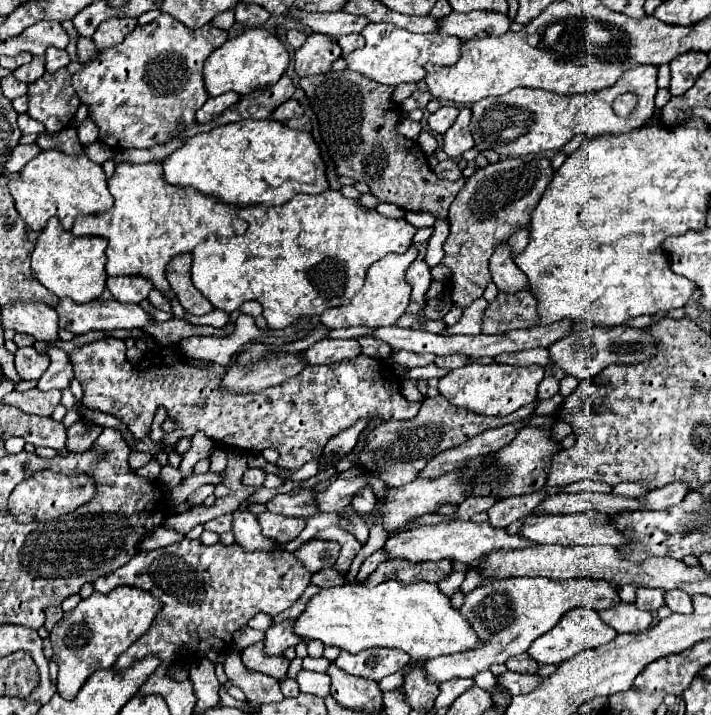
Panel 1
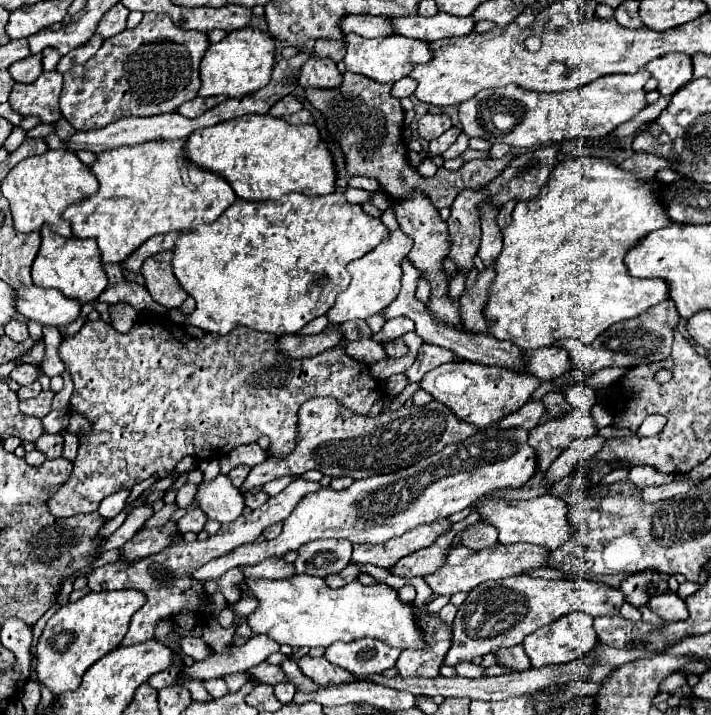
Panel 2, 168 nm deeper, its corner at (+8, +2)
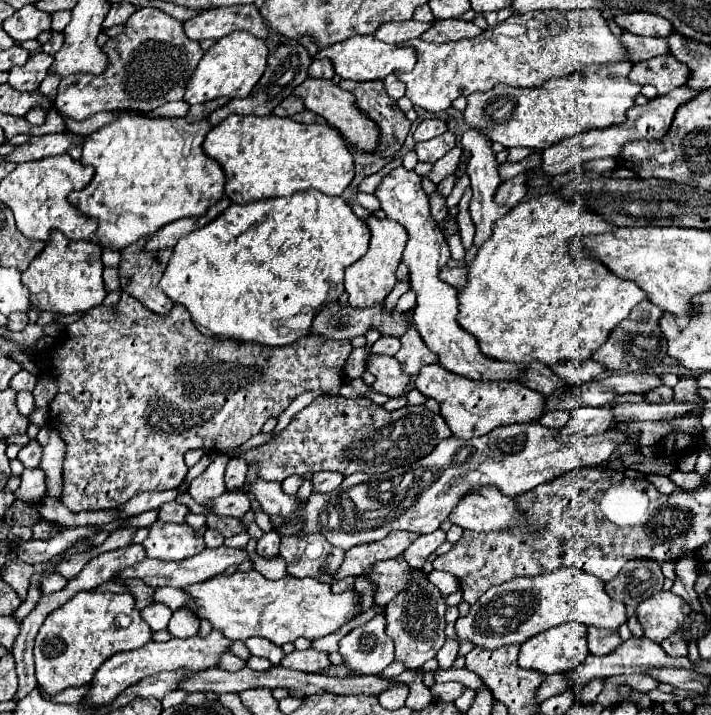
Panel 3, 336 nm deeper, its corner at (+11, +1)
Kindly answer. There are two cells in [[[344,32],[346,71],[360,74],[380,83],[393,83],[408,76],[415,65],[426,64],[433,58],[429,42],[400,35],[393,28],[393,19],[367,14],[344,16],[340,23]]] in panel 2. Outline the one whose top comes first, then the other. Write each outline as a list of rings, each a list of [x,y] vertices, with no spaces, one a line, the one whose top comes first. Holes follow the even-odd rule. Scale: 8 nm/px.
[[[367,14],[344,16],[340,23],[344,34],[355,33],[363,38],[378,38],[397,34],[393,19]]]
[[[350,33],[343,36],[346,43],[346,53],[343,58],[346,71],[360,74],[380,83],[393,83],[408,76],[415,65],[426,64],[433,58],[429,42],[408,38],[395,34],[378,38],[363,38],[359,34]]]

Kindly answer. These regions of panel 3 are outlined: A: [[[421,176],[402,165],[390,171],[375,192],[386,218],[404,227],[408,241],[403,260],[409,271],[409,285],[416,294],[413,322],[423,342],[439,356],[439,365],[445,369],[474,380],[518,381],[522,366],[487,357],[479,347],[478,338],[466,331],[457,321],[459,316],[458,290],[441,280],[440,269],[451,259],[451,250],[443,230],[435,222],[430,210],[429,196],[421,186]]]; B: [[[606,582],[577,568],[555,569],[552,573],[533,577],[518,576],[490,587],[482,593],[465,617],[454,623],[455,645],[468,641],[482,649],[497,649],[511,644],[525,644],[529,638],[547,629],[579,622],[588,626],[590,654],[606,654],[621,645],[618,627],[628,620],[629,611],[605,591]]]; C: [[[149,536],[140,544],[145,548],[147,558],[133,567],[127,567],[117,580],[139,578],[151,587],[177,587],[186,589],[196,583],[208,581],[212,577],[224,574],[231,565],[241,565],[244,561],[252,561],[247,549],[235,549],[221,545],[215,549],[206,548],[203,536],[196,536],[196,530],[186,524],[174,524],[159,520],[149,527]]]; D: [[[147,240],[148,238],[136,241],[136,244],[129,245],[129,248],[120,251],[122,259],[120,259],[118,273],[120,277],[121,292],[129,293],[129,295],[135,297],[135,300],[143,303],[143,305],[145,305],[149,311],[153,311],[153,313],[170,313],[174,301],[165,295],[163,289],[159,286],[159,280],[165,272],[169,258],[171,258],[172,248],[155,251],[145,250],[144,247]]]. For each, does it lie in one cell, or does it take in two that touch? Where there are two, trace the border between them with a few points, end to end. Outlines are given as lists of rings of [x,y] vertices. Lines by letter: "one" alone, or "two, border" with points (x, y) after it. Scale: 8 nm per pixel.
A: one
B: two, border (588, 626), (594, 625), (616, 630)
C: two, border (205, 548), (181, 560), (165, 561), (157, 558), (147, 558)
D: one

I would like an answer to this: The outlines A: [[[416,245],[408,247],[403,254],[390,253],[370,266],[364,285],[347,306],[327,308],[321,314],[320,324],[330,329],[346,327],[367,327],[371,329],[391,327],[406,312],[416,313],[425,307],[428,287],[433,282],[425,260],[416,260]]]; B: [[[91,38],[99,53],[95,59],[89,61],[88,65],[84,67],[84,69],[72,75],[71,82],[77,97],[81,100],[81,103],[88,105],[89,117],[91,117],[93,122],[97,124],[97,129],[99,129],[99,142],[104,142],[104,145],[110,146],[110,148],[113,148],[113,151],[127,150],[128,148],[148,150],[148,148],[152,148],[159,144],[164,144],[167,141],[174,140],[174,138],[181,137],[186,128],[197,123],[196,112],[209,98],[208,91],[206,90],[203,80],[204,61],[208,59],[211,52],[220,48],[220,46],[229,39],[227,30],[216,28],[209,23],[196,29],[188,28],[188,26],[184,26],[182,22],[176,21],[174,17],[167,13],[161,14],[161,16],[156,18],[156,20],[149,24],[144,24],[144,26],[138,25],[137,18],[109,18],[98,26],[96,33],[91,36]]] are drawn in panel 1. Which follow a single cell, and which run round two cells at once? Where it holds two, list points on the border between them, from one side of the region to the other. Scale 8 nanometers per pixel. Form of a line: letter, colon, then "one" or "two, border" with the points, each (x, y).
A: two, border (415, 259), (404, 272), (404, 278), (410, 287), (410, 297), (405, 309), (406, 311)
B: two, border (137, 24), (120, 43), (105, 47), (99, 51)

